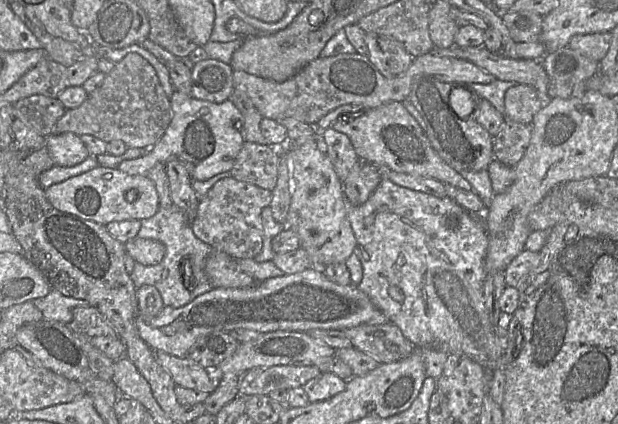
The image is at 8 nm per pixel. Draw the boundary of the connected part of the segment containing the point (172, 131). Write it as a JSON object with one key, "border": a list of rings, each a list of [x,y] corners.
{"border":[[[175,91],[170,96],[173,117],[163,137],[143,156],[121,162],[118,169],[128,174],[146,175],[157,164],[176,158],[189,172],[192,180],[204,181],[230,171],[245,142],[239,130],[243,116],[230,100],[213,103]]]}

